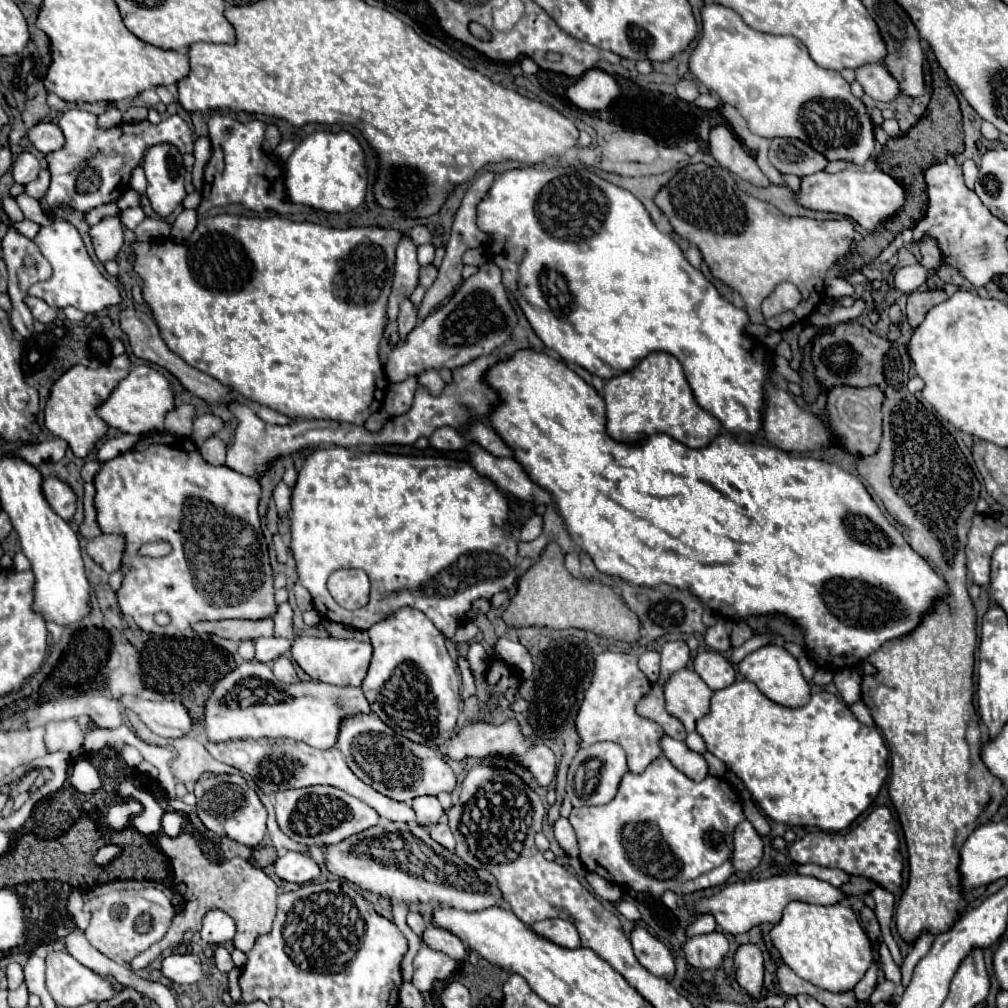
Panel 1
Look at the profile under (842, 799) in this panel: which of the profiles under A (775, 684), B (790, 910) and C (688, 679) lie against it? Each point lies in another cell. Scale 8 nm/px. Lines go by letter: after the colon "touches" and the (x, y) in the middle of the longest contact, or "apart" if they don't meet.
A: touches (773, 700)
B: apart
C: touches (706, 712)

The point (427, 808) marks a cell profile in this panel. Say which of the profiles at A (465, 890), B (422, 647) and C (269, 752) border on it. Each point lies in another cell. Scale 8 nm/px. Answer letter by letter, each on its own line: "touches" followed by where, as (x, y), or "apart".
A: touches (421, 824)
B: apart
C: touches (413, 811)

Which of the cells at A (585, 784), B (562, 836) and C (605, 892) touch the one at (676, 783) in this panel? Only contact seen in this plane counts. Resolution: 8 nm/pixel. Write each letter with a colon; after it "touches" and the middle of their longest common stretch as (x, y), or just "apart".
A: touches (606, 802)
B: touches (575, 837)
C: touches (604, 878)

